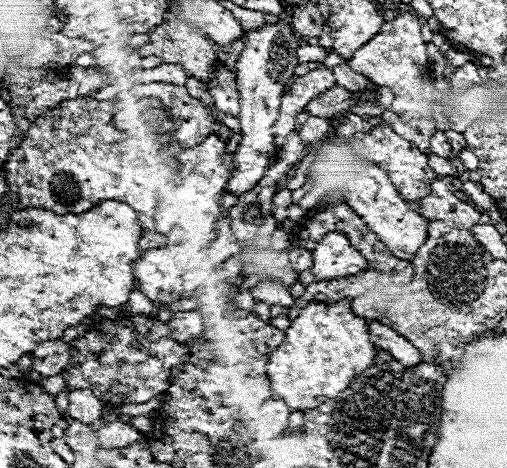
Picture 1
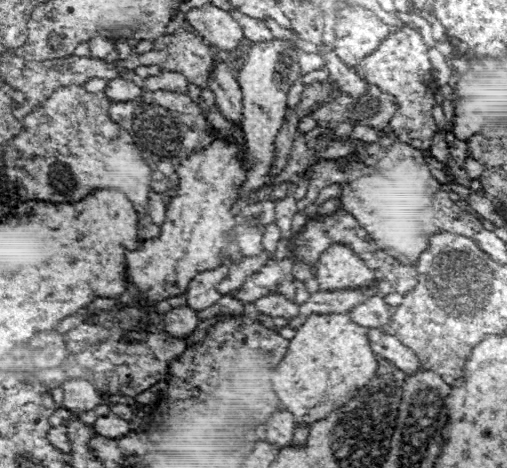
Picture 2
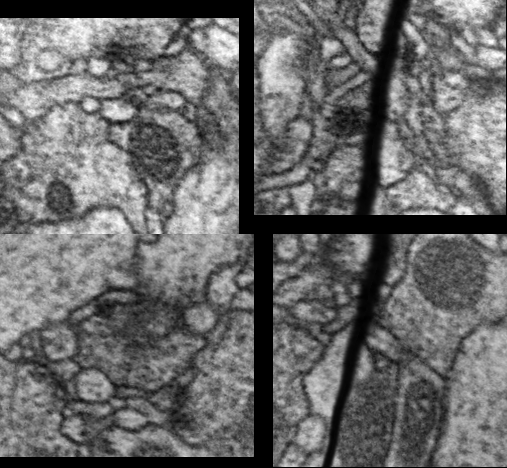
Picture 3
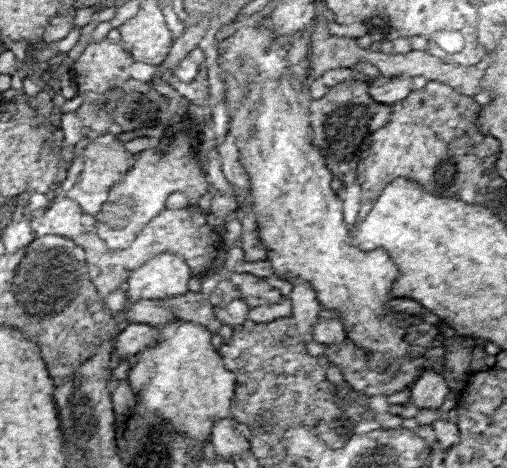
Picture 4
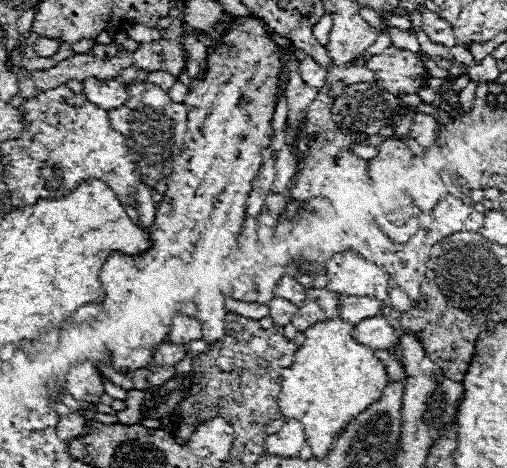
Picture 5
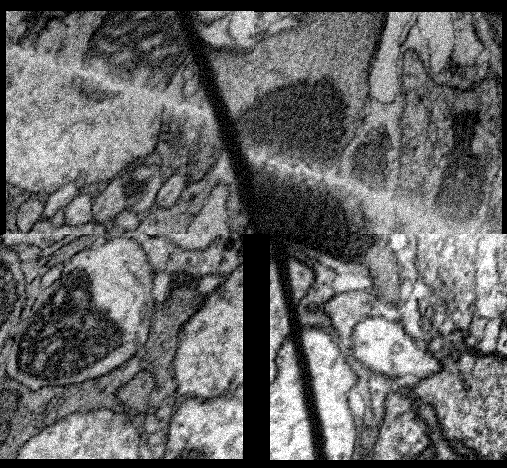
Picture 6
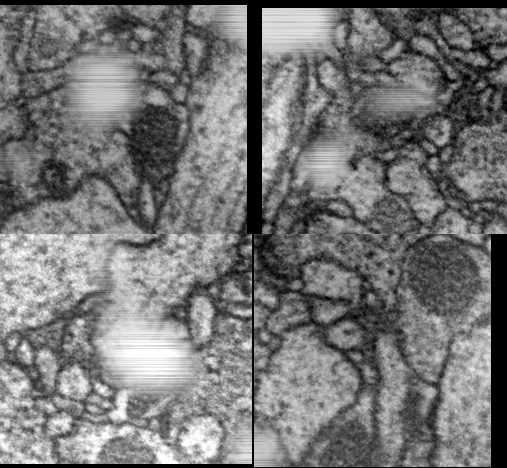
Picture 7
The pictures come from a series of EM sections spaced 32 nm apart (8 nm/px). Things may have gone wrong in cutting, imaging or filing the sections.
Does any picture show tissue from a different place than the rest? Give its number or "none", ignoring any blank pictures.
6

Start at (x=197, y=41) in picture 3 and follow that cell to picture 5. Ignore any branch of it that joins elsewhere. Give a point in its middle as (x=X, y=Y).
(x=204, y=14)

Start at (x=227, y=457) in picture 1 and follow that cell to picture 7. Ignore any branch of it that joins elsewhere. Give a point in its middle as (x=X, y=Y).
(x=236, y=367)

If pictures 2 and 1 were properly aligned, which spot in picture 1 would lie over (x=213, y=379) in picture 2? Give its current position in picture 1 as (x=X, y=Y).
(x=220, y=387)

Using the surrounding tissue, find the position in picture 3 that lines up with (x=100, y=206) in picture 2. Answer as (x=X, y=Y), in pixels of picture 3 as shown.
(x=99, y=227)

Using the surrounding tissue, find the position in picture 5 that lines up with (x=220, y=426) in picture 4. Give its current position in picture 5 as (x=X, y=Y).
(x=295, y=422)

